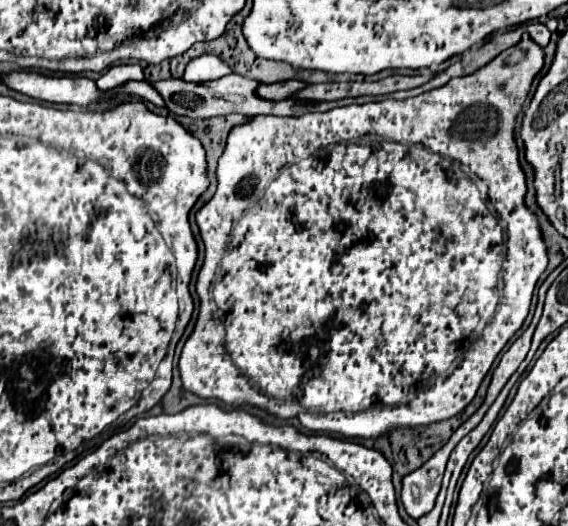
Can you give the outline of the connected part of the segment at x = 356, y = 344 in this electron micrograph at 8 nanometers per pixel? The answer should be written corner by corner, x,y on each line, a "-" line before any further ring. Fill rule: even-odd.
523,34
519,44
503,50
497,58
493,58
487,66
481,66
477,72
461,78
451,78
445,86
423,92
415,98
387,98
381,102
367,102
363,106
351,104
343,108
333,108
323,114
303,114
299,118
255,116
251,122
235,126
229,134
223,158
217,166
219,188
215,196
195,216
201,238
205,242
205,262
197,280
197,294
201,298
199,318
195,324
195,332
185,342
179,360
185,390
201,398
217,398
231,406
253,404
277,418
299,418
301,424
311,432
337,433
347,438
377,438
393,428
425,426
459,414
473,400
495,356
521,328
529,312
537,280
547,268
547,248
537,218
527,210
523,200
527,184
513,138
515,118
523,106
523,100
527,98
533,78
541,68
543,50
529,38
529,34
-
463,166
471,166
471,174
475,174
481,184
487,186
487,196
495,212
491,212
481,200
479,188
461,170
-
245,180
267,180
265,194
261,198
253,196
253,190
245,190

